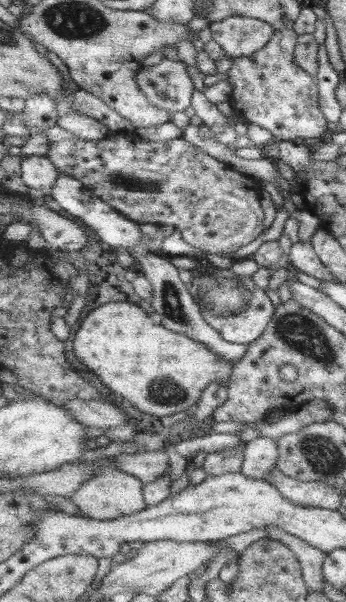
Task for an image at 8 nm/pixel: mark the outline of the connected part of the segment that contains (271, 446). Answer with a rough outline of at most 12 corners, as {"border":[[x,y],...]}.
{"border":[[274,437],[245,442],[242,475],[262,480],[276,468]]}

